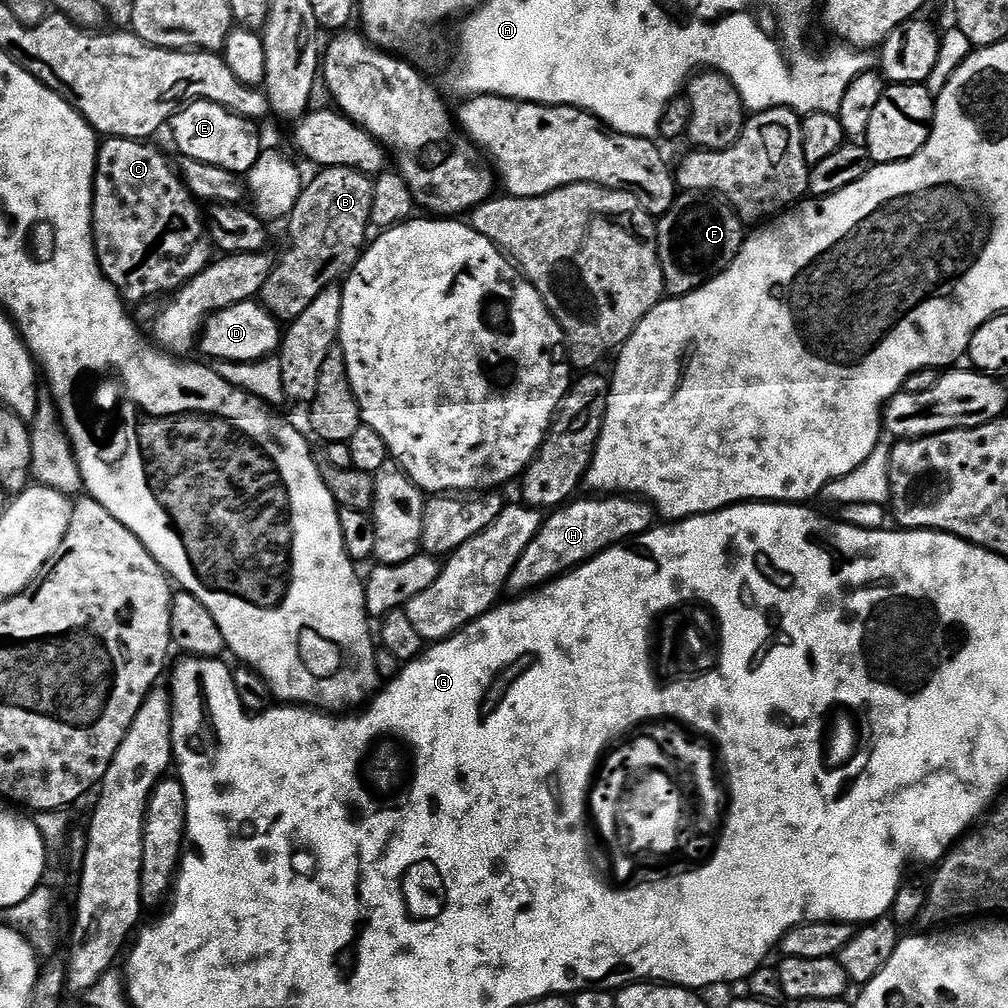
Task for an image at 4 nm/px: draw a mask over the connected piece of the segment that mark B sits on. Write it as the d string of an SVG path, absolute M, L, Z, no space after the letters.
M320 168L317 173L312 181L309 179L305 183L298 198L298 206L294 206L291 216L287 217L286 225L288 224L288 236L292 239L292 248L286 249L284 257L275 261L270 278L259 294L264 307L281 322L298 319L302 310L306 310L306 306L310 306L310 302L314 302L318 294L339 285L360 261L360 254L369 239L373 181L356 168Z

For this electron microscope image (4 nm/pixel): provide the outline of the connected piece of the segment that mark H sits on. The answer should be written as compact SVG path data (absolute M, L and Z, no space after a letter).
M588 494L585 497L585 500L573 499L555 509L545 519L538 534L534 534L534 542L530 542L526 550L522 550L522 558L518 558L514 570L510 570L506 585L509 597L527 596L528 593L574 571L578 565L593 560L607 548L635 540L637 536L654 527L653 505L643 498L627 494Z

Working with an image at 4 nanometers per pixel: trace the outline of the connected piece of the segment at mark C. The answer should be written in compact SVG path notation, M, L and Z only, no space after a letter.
M108 138L100 144L100 153L96 156L92 233L104 277L128 302L148 300L163 292L175 293L202 274L214 259L214 245L206 238L206 212L201 201L185 186L177 165L172 165L152 142Z

